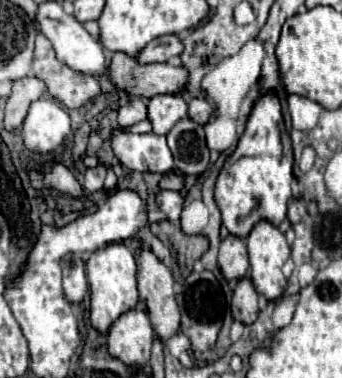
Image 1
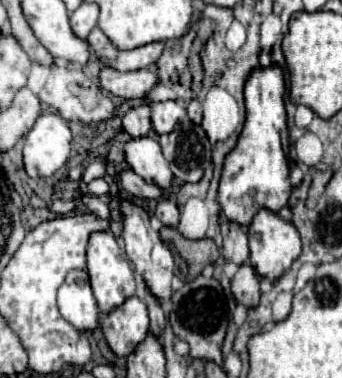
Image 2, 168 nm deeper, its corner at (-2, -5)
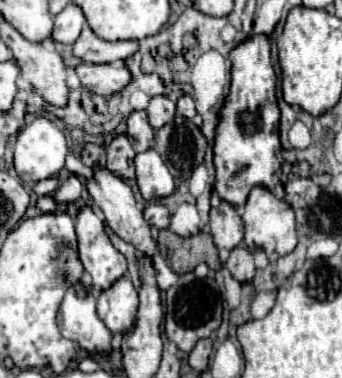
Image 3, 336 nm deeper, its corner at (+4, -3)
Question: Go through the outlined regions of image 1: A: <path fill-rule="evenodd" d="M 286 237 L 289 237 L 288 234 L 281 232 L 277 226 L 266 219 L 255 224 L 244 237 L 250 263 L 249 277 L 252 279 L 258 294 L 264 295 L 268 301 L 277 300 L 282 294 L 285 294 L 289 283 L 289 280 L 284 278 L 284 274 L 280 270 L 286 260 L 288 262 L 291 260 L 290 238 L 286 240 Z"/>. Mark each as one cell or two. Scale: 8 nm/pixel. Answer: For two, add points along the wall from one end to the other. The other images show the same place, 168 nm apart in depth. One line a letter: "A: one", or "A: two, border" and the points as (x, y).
A: one

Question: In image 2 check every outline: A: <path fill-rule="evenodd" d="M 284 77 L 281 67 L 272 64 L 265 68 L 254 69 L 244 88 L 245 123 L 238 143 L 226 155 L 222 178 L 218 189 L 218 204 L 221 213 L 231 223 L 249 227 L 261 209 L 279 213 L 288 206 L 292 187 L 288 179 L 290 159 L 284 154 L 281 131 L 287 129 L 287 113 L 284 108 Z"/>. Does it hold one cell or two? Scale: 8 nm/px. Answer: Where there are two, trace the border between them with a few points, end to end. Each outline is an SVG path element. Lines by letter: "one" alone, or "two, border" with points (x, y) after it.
A: one

